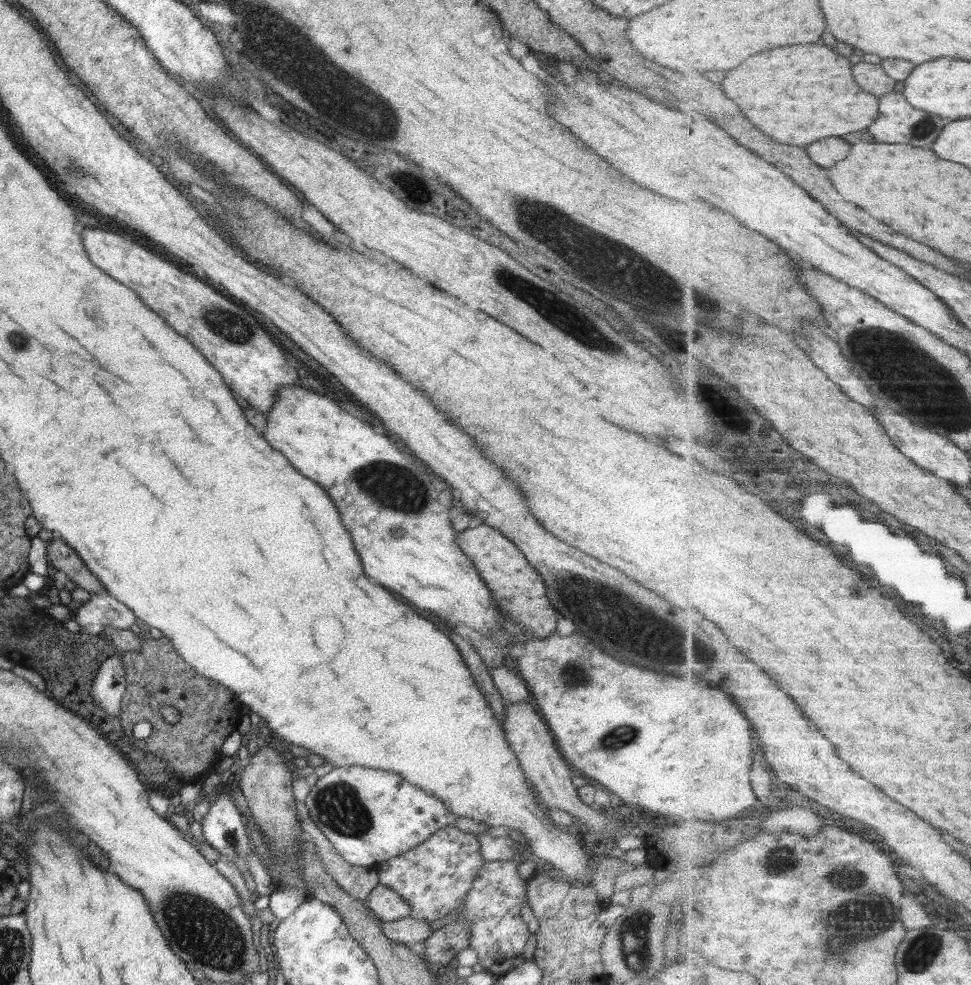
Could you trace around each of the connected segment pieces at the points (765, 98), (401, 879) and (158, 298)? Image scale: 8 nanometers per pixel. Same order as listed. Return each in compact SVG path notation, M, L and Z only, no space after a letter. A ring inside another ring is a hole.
M799 44L799 46L781 46L775 50L767 50L763 54L755 54L729 72L723 80L725 94L735 100L747 118L759 126L765 134L773 136L783 144L806 147L825 136L845 136L851 132L869 128L880 113L880 97L863 90L854 77L854 65L849 58L837 54L829 46L819 44Z
M452 825L433 832L425 842L404 854L380 862L374 870L378 882L390 889L410 906L409 917L439 925L443 916L452 912L473 886L475 873L483 866L479 857L477 836L464 834Z
M85 228L80 234L81 244L93 266L115 278L119 284L133 290L139 300L153 310L183 338L187 338L205 361L219 372L229 390L233 390L248 406L263 414L271 410L280 386L297 382L293 368L285 364L282 351L259 328L248 309L241 308L213 288L200 282L195 274L181 272L169 262L153 256L135 242L123 240L113 232Z

